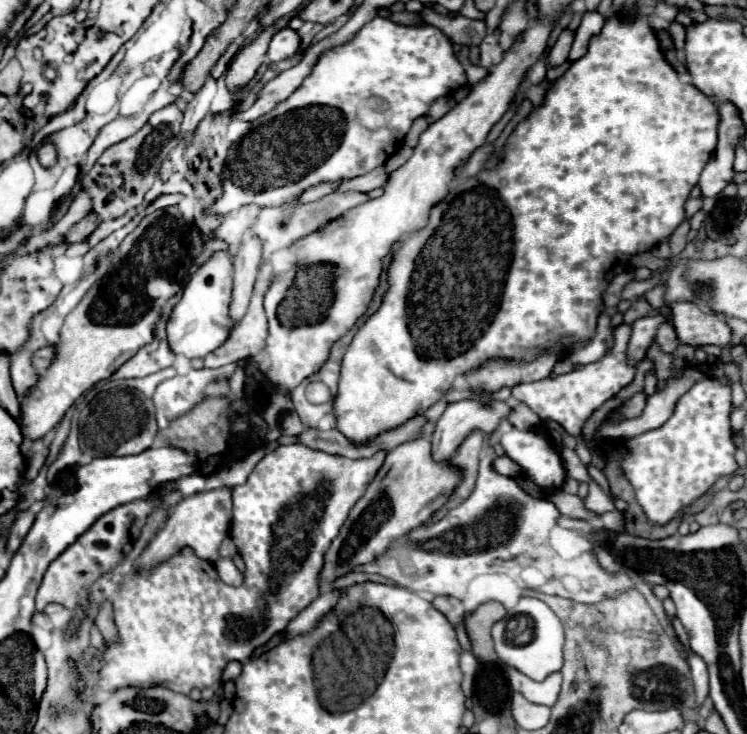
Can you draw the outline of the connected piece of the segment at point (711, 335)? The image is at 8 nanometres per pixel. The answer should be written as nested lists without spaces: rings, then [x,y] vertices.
[[[673,302],[669,304],[673,314],[673,326],[679,334],[681,344],[689,346],[727,346],[731,340],[731,330],[721,316],[701,310],[695,302]]]

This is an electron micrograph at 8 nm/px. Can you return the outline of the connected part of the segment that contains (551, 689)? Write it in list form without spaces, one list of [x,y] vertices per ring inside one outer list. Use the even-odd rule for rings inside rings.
[[[507,668],[507,680],[515,692],[521,692],[529,702],[553,706],[561,690],[561,674],[553,672],[543,682],[535,682],[515,668]]]

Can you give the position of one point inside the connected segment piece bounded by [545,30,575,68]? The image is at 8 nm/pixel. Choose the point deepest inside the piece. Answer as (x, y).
(559, 52)

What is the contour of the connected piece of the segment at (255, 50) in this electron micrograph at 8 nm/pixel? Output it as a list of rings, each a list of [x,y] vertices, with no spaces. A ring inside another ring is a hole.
[[[287,14],[283,16],[281,20],[277,20],[273,26],[269,28],[263,28],[255,40],[251,40],[245,48],[241,48],[233,62],[229,64],[227,68],[227,74],[225,74],[225,82],[229,86],[229,90],[235,90],[235,88],[241,88],[245,86],[257,72],[257,68],[263,64],[263,58],[265,58],[265,52],[267,52],[267,46],[273,38],[275,32],[279,32],[281,28],[287,26],[287,22],[293,18],[293,14]]]

